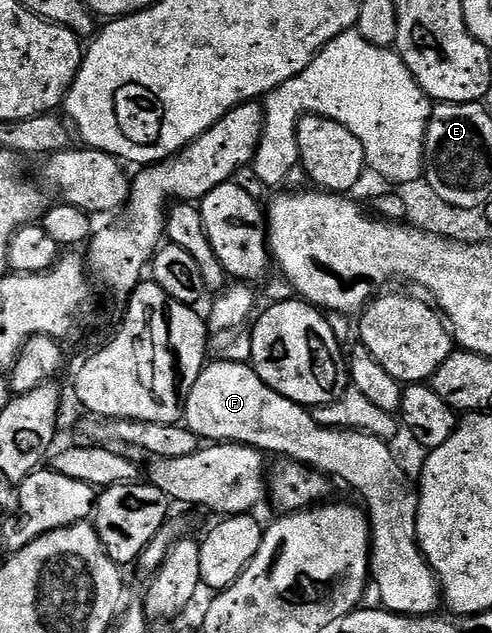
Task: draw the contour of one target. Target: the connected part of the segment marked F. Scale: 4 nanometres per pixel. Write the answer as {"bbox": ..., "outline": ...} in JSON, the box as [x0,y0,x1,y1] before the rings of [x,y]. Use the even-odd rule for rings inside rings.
{"bbox":[185,360,441,616],"outline":[[[235,360],[208,363],[199,373],[197,382],[187,395],[185,426],[203,442],[230,442],[258,448],[264,454],[276,452],[276,457],[307,464],[328,478],[344,480],[355,492],[363,495],[368,520],[371,521],[371,575],[373,592],[379,595],[378,603],[386,611],[399,616],[429,616],[441,608],[441,589],[435,572],[419,549],[417,536],[417,510],[419,497],[416,485],[407,477],[397,457],[391,453],[388,441],[349,428],[327,428],[315,421],[314,415],[303,405],[277,394],[256,374],[250,363],[238,364]]]}

